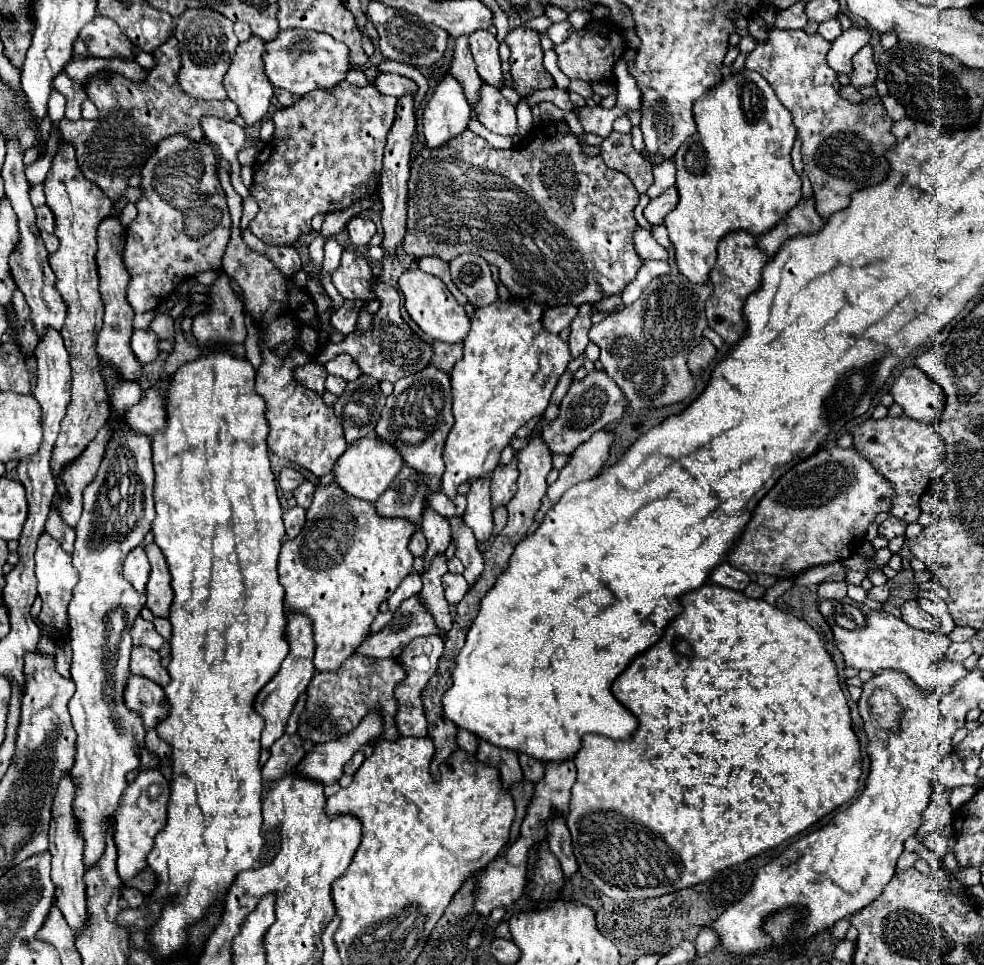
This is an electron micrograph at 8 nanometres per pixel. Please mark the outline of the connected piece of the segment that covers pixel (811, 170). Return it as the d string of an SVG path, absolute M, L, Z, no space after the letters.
M772 29L768 33L768 39L756 45L756 49L746 57L746 69L760 73L770 83L782 105L792 113L794 127L802 141L804 171L812 181L816 211L822 219L828 219L832 213L844 209L850 203L850 195L854 191L882 183L890 175L890 163L886 153L890 147L896 145L896 137L890 133L894 121L888 117L880 97L870 97L862 103L850 103L840 95L842 85L838 81L838 75L826 65L828 51L830 43L818 33L806 35L804 31Z

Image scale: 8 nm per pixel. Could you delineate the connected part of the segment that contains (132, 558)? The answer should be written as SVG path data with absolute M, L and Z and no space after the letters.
M138 545L128 553L128 557L124 561L124 577L132 583L132 587L138 593L144 593L144 587L148 583L148 573L150 573L148 557L144 553L144 547Z

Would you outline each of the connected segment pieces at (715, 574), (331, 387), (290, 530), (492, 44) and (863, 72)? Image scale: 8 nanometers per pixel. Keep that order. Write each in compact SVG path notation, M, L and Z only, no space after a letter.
M722 563L718 567L714 567L710 571L710 577L708 577L710 583L714 585L722 585L726 589L734 589L734 591L744 591L744 587L750 583L750 577L738 569L734 569L732 565L728 563Z
M332 375L326 377L326 389L328 389L330 393L334 393L336 397L344 391L344 387L346 387L346 381L344 381L342 377L332 377Z
M292 507L284 513L284 527L286 527L286 535L290 539L294 539L302 527L304 527L304 521L306 521L306 511L302 507Z
M478 29L476 33L470 35L470 49L476 61L478 75L482 77L484 83L502 87L504 75L500 69L500 57L498 57L498 41L490 31Z
M864 45L852 59L854 75L850 77L852 85L874 85L876 83L876 63L874 63L874 49L872 45Z

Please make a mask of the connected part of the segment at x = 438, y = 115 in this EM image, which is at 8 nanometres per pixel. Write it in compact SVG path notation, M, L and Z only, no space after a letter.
M448 73L428 99L422 115L422 131L428 147L442 147L452 137L466 131L472 115L462 83Z

